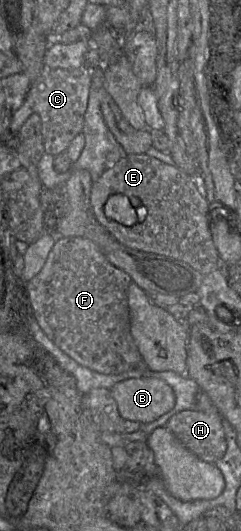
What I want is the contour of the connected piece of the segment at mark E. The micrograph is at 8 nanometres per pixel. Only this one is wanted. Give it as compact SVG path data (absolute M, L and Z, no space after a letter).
M126 154L93 182L91 212L122 245L190 265L207 275L223 267L211 231L211 207L198 178L144 154Z

